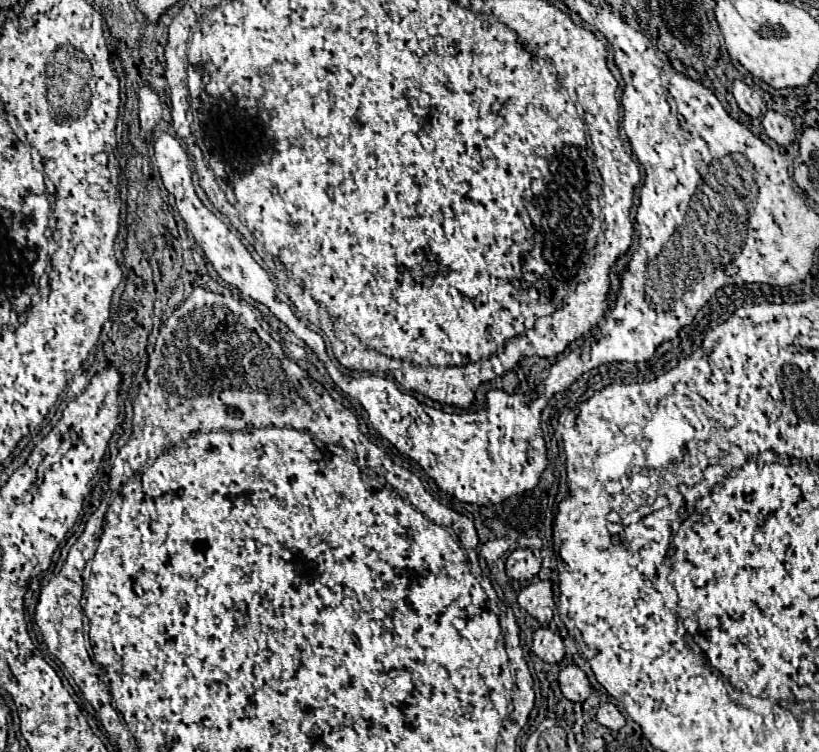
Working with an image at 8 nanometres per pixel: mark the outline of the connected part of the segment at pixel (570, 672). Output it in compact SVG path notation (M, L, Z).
M567 665L567 667L561 669L559 687L561 687L563 695L569 701L577 701L577 703L585 701L589 697L589 693L591 693L589 679L577 665Z

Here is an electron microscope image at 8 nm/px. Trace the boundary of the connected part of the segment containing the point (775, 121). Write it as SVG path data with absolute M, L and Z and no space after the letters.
M767 111L761 119L765 135L769 139L773 139L777 145L787 147L789 143L795 141L795 129L793 129L793 121L789 117L783 117L775 111Z

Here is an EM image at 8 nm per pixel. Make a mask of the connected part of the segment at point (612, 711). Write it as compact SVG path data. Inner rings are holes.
M605 703L599 707L597 711L597 721L613 731L619 731L625 725L625 717L621 715L621 711L613 705L613 703Z

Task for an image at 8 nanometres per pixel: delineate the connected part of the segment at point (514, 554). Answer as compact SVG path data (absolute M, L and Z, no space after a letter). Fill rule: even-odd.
M515 549L505 559L507 575L511 579L517 579L517 581L531 581L531 579L535 579L539 569L541 569L541 563L537 561L537 557L533 555L531 549Z

